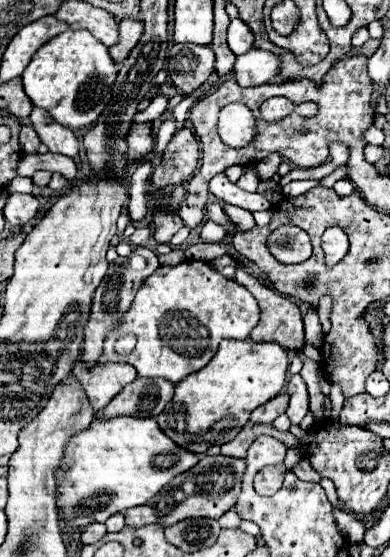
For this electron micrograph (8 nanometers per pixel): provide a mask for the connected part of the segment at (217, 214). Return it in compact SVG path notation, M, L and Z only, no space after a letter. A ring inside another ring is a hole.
M213 201L213 203L207 205L207 217L209 217L211 221L223 225L223 227L227 229L227 235L233 233L233 225L229 223L229 219L227 219L227 215L225 215L225 211L223 211L223 207L221 207L219 201Z

